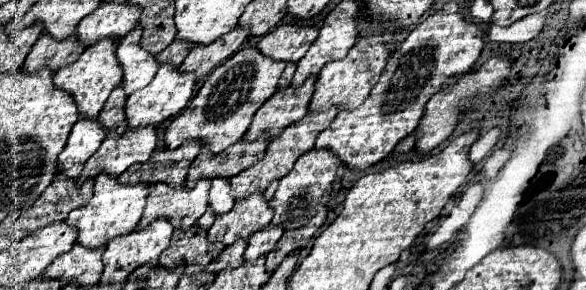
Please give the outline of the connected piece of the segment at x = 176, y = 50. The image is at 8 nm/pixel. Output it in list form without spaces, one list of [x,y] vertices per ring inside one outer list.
[[[173,41],[163,53],[157,55],[157,63],[163,65],[163,63],[169,63],[169,65],[175,65],[179,67],[183,63],[183,59],[187,57],[189,53],[189,45],[185,45],[185,41]]]

